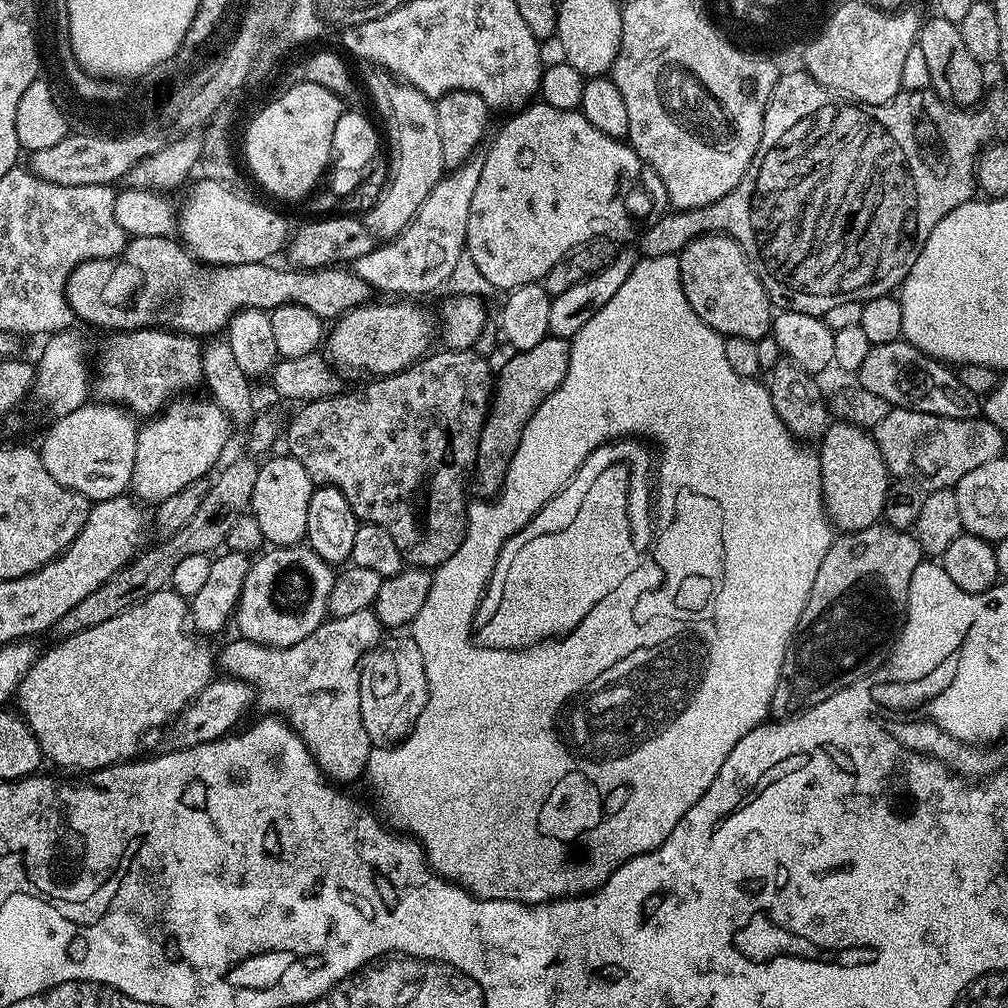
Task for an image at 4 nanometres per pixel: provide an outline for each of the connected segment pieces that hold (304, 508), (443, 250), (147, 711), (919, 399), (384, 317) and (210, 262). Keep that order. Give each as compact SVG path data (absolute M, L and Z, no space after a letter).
M290 454L283 455L273 455L268 458L273 458L273 460L268 460L265 464L259 465L258 478L254 478L254 494L250 505L250 515L258 522L264 539L269 545L278 548L291 548L299 545L307 537L306 516L310 514L310 498L312 497L314 481L310 478L310 474L306 474L306 466L302 466L302 462L298 462Z
M473 154L464 163L451 169L440 177L440 181L430 190L426 202L422 202L420 213L413 218L393 240L381 243L370 254L362 254L354 265L354 271L362 282L368 284L369 289L380 292L397 292L400 298L420 298L435 288L440 288L456 272L460 264L460 256L465 255L468 239L466 226L470 222L470 202L474 198L474 189L478 187L478 174L482 174L483 155Z
M171 587L158 590L158 594L150 594L138 606L130 606L122 614L110 618L110 622L102 622L102 626L90 626L90 630L82 630L73 636L63 637L53 646L49 652L41 651L36 657L34 666L22 678L18 689L18 711L23 716L24 721L30 726L34 738L38 738L38 746L42 750L45 761L50 765L57 764L60 768L77 768L77 773L87 774L96 772L99 768L110 768L113 764L131 761L141 755L140 747L144 744L144 739L151 732L159 730L163 724L171 725L176 717L187 708L188 703L202 690L207 684L212 683L218 672L218 660L214 655L214 648L207 644L207 639L198 638L197 633L190 627L190 604L185 597L179 596L172 591Z
M901 338L885 344L873 344L872 349L866 354L866 362L862 362L858 373L859 387L865 388L873 394L884 398L893 408L913 408L922 414L938 414L942 418L962 418L974 420L981 415L982 400L965 383L960 382L957 373L943 360L935 360L918 350L913 344Z
M416 302L396 303L400 304L362 304L335 321L336 329L333 332L331 329L326 336L326 356L337 373L364 376L360 378L393 376L429 355L433 347L433 313L431 316L426 309L419 308Z
M211 178L193 186L188 201L178 210L178 236L197 261L208 266L263 264L285 251L290 239L287 222L274 209L250 199Z

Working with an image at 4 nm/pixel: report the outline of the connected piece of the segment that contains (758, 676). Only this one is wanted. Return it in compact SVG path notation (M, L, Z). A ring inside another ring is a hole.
M676 255L676 256L675 256L675 257L674 257L674 258L673 258L673 260L659 260L659 259L658 259L658 257L647 257L647 258L640 258L640 259L637 259L637 261L636 261L636 265L635 265L635 266L634 266L634 271L636 271L636 276L630 276L630 278L626 278L626 281L628 281L628 284L626 284L626 283L625 283L625 282L622 282L622 287L620 287L620 288L619 288L619 289L618 289L618 294L614 294L614 298L610 298L610 302L606 302L606 306L602 306L602 310L598 310L598 314L594 314L594 318L590 318L590 322L586 322L586 326L582 326L582 330L578 330L578 334L577 334L577 335L576 335L576 336L573 336L573 337L571 337L571 340L570 340L570 345L571 345L571 348L570 348L570 350L569 350L569 369L568 369L568 370L566 370L566 376L565 376L565 377L564 377L564 378L563 378L563 379L562 379L562 384L561 384L561 385L560 385L560 386L558 386L558 387L557 387L557 389L556 389L556 390L554 390L554 391L553 391L553 393L552 393L552 394L550 394L550 396L549 396L549 397L546 397L546 398L545 398L545 400L544 400L544 401L543 401L543 402L542 402L542 404L541 404L541 405L540 405L540 406L538 406L538 407L537 407L537 412L536 412L536 413L535 413L535 414L533 414L533 417L532 417L532 418L530 418L530 420L529 420L529 422L528 422L528 423L526 423L526 426L525 426L525 429L524 429L524 431L522 431L522 436L521 436L521 441L520 441L520 442L518 442L518 448L517 448L517 450L516 450L516 451L514 451L514 456L513 456L513 457L512 457L512 458L510 458L510 464L509 464L509 469L508 469L508 470L506 470L506 476L505 476L505 480L504 480L504 484L503 484L503 486L502 486L502 487L501 487L501 488L500 488L500 492L499 492L499 493L497 493L497 494L496 494L496 495L495 495L495 496L493 496L493 497L491 497L491 498L476 498L476 499L474 499L474 500L475 500L475 501L474 501L474 502L473 502L473 504L472 504L472 501L471 501L471 503L469 503L469 504L468 504L468 505L467 505L467 508L466 508L466 523L465 523L465 525L464 525L464 537L463 537L463 538L462 538L462 542L461 542L461 543L460 543L460 545L459 545L459 546L458 546L458 550L454 550L454 554L453 554L453 555L452 555L452 557L450 557L450 559L448 559L448 560L447 560L447 561L446 561L446 562L445 562L445 564L442 564L442 565L440 565L440 567L439 567L439 568L437 568L437 569L435 569L435 571L433 571L433 572L432 572L432 585L431 585L431 586L430 586L430 594L426 594L426 602L425 602L425 603L424 603L424 605L423 605L423 606L422 606L422 610L418 610L418 614L417 614L417 615L416 615L416 616L415 616L415 617L414 617L414 618L413 618L413 619L412 619L412 620L411 620L411 621L410 621L410 635L411 635L411 637L412 637L412 639L413 639L413 640L414 640L414 642L416 642L416 643L417 643L417 644L418 644L418 649L420 649L420 651L421 651L421 658L422 658L422 661L424 661L424 662L425 662L425 685L426 685L426 695L427 695L427 698L428 698L428 701L427 701L427 702L426 702L426 704L425 704L425 709L424 709L424 710L422 710L422 712L421 712L421 716L420 716L420 717L419 717L419 718L418 718L418 720L417 720L417 722L416 722L416 724L415 724L415 725L414 725L414 726L413 726L413 728L412 728L412 731L411 731L411 732L409 732L409 734L408 734L408 736L407 736L407 737L405 737L405 739L404 739L404 740L401 740L401 741L400 741L400 743L399 743L399 744L398 744L398 745L397 745L397 746L396 746L396 747L388 747L388 748L378 748L378 747L373 747L373 749L372 749L372 752L371 752L371 753L370 753L370 754L369 754L369 755L368 755L368 767L367 767L367 769L366 769L366 780L369 780L369 782L370 782L370 783L372 783L372 788L373 788L373 790L374 790L374 791L376 791L376 796L377 796L377 798L378 798L378 799L380 799L380 804L381 804L381 806L382 806L382 807L384 807L384 812L385 812L385 813L384 813L384 812L383 812L383 815L384 815L384 816L385 816L385 817L386 817L386 820L387 820L387 823L388 823L388 824L389 824L389 825L391 825L391 827L392 827L392 828L393 828L393 829L396 829L396 830L403 830L403 831L404 831L404 832L405 832L405 833L408 833L408 834L410 834L410 835L411 835L411 837L412 837L412 839L414 839L414 840L416 840L416 841L418 841L418 843L419 843L419 844L420 844L420 846L421 846L421 848L423 848L423 850L424 850L424 857L426 857L426 858L427 858L427 859L428 859L428 867L429 867L429 868L431 868L431 869L432 869L432 871L433 871L433 872L435 872L435 873L436 873L436 875L438 875L438 876L443 876L443 877L444 877L444 879L445 879L445 880L451 880L451 881L452 881L452 883L453 883L453 884L458 884L458 885L461 885L461 886L462 886L462 887L463 887L463 888L465 888L465 889L466 889L466 891L468 891L468 892L471 892L471 893L472 893L472 895L473 895L473 896L480 896L480 897L482 897L482 899L483 899L483 900L520 900L520 901L522 901L522 903L524 903L524 904L545 904L545 902L547 902L547 901L548 901L548 900L562 900L562 899L565 899L565 898L567 898L567 897L570 897L570 896L582 896L582 895L585 895L585 894L587 894L587 893L589 893L589 892L593 892L593 891L594 891L594 890L595 890L595 889L596 889L596 888L600 888L600 887L602 887L602 885L603 885L603 884L604 884L604 883L605 883L605 882L606 882L606 878L610 878L610 874L611 874L611 873L612 873L612 872L613 872L613 870L614 870L614 869L616 869L616 868L617 868L617 867L618 867L618 866L619 866L619 865L620 865L620 864L625 864L625 863L626 863L626 861L627 861L627 860L629 860L629 859L630 859L630 858L634 858L634 857L635 857L635 856L641 856L641 855L642 855L642 854L646 854L646 853L647 853L647 852L653 852L653 851L654 851L654 850L655 850L655 848L657 848L657 847L658 847L658 846L662 846L662 842L666 842L666 838L670 838L670 834L671 834L671 833L672 833L672 831L673 831L673 830L674 830L674 826L678 826L678 822L682 822L682 818L683 818L683 817L684 817L684 815L685 815L685 814L686 814L686 810L690 810L690 806L694 806L694 802L698 802L698 798L702 798L702 794L706 794L706 790L707 790L707 789L708 789L708 787L709 787L709 786L710 786L710 782L714 782L714 778L718 778L718 770L722 770L722 762L726 762L726 758L730 758L730 750L734 750L734 746L738 746L738 742L742 742L742 738L746 738L746 734L750 734L750 730L754 730L754 729L755 729L755 728L757 728L757 727L758 727L758 726L759 726L759 725L760 725L760 724L763 724L763 723L765 723L765 721L767 721L767 720L768 720L768 719L769 719L769 716L770 716L770 713L771 713L771 711L772 711L772 699L773 699L773 698L774 698L774 690L775 690L775 689L776 689L776 687L777 687L777 686L778 686L778 678L779 678L779 677L780 677L780 671L781 671L781 670L782 670L782 666L783 666L783 665L784 665L784 659L785 659L785 658L786 658L786 654L787 654L787 653L788 653L788 644L789 644L789 643L790 643L790 642L791 642L791 640L792 640L792 636L793 636L793 634L795 634L795 633L796 633L796 627L797 627L797 626L798 626L798 622L799 622L799 621L800 621L800 619L801 619L801 618L802 618L802 610L803 610L803 609L804 609L804 601L805 601L805 600L808 600L808 599L809 599L809 598L810 598L810 590L814 590L814 577L816 577L816 576L817 576L817 575L818 575L818 566L822 566L822 558L826 558L826 550L830 550L830 546L831 546L831 545L832 545L832 542L833 542L833 539L834 539L834 525L833 525L833 523L832 523L832 521L831 521L831 520L829 520L829 519L828 519L828 511L826 511L826 510L825 510L825 509L824 509L824 495L823 495L823 494L822 494L822 474L821 474L821 473L820 473L820 458L819 458L819 455L817 455L817 453L816 453L816 452L815 452L815 451L813 451L813 449L812 449L812 452L811 452L811 450L810 450L810 449L808 449L808 448L811 448L811 447L808 447L808 446L801 446L801 445L800 445L800 444L799 444L799 443L798 443L798 441L797 441L797 439L796 439L796 437L795 437L795 436L791 436L791 434L790 434L790 433L788 433L788 431L787 431L787 430L786 430L786 426L785 426L785 425L784 425L784 423L783 423L783 422L782 422L782 418L778 418L778 414L777 414L777 413L776 413L776 411L775 411L775 410L774 410L774 402L773 402L773 401L772 401L772 399L771 399L771 398L770 398L770 394L769 394L769 393L768 393L768 389L767 389L767 387L765 387L765 385L764 385L764 384L763 384L763 383L761 383L761 381L760 381L760 380L759 380L759 379L756 379L756 378L749 378L749 377L747 377L747 376L739 376L739 375L738 375L738 374L734 374L734 370L730 370L730 362L726 362L726 350L725 350L725 349L724 349L724 337L723 337L723 336L721 336L721 335L720 335L720 333L718 333L718 332L715 332L715 331L714 331L714 330L713 330L713 328L711 328L711 327L710 327L710 325L709 325L709 324L704 324L704 323L703 323L703 322L702 322L702 318L698 318L698 314L694 314L694 306L690 306L690 302L686 302L686 294L685 294L685 293L684 293L684 287L683 287L683 286L682 286L682 278L680 278L680 279L678 279L678 280L676 280L676 271L678 271L678 270L679 270L679 269L680 269L680 258L679 258L679 255ZM619 436L652 436L652 440L653 440L653 442L654 442L654 443L656 443L656 444L660 444L660 485L658 485L658 486L657 486L657 488L656 488L656 541L654 541L654 542L653 542L653 544L652 544L652 564L640 564L640 552L639 552L639 550L638 550L638 549L636 549L636 540L635 540L635 538L634 538L634 537L632 537L632 520L631 520L631 518L630 518L630 517L628 517L628 487L630 487L630 486L631 486L631 484L632 484L632 471L634 471L634 470L635 470L635 468L636 468L636 460L635 460L635 456L636 456L636 452L635 452L635 448L636 448L636 444L635 444L635 442L634 442L634 441L632 441L632 440L616 440L616 439L618 439L618 438L619 438ZM487 584L488 584L488 597L486 597L486 598L485 598L485 600L484 600L484 601L482 601L482 602L481 602L481 604L480 604L480 595L482 595L482 594L483 594L483 592L484 592L484 587L486 587L486 586L487 586ZM475 616L476 616L476 620L477 620L477 622L478 622L478 623L480 623L480 624L484 624L484 625L482 625L482 626L481 626L481 628L480 628L480 629L478 629L478 630L477 630L477 632L476 632L476 636L477 636L477 638L478 638L478 639L480 639L480 640L481 640L481 642L482 642L482 643L484 643L484 644L485 644L485 646L486 646L486 647L488 647L488 649L484 649L484 648L479 648L479 646L478 646L478 645L476 645L476 644L472 644L472 619L474 619L474 618L475 618ZM575 624L580 624L580 625L578 625L578 626L577 626L577 628L576 628L576 636L577 636L577 640L576 640L576 645L574 645L574 646L573 646L573 648L572 648L572 644L571 644L571 642L570 642L570 641L568 641L568 640L552 640L552 641L550 641L550 642L549 642L549 644L538 644L538 645L536 645L536 646L535 646L535 648L534 648L534 649L532 649L532 650L522 650L522 651L520 651L520 652L507 652L507 650L506 650L506 649L504 649L504 648L528 648L528 647L530 647L530 646L531 646L531 644L536 644L536 643L538 643L538 642L539 642L539 640L548 640L548 639L550 639L550 638L551 638L551 636L560 636L560 635L562 635L562 634L563 634L563 632L568 632L568 631L570 631L570 630L571 630L571 628L572 628L572 627L574 627L574 626L575 626Z

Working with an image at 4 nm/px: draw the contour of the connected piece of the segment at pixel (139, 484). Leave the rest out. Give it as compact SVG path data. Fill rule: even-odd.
M180 394L169 400L159 414L145 423L148 424L145 428L143 425L137 431L138 446L134 450L130 492L145 505L155 506L166 498L174 498L174 494L186 490L190 482L205 479L209 475L207 472L211 473L221 463L220 455L234 429L233 421L215 400L192 395L196 394Z

